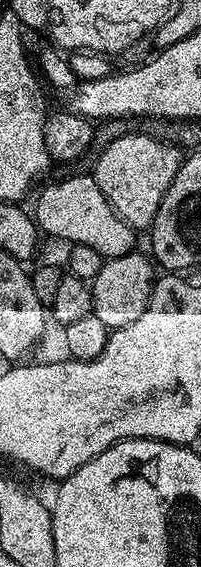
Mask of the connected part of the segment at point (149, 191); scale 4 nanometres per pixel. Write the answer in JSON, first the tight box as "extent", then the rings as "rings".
{"extent":[94,133,182,229],"rings":[[[129,133],[118,137],[99,152],[94,178],[106,201],[133,229],[151,228],[182,162],[181,148],[153,139],[151,135]]]}

